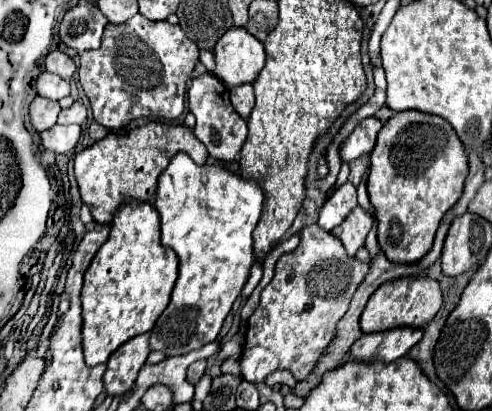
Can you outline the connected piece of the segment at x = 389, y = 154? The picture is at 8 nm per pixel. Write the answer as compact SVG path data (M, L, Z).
M405 110L391 116L371 152L367 192L379 220L379 248L391 262L411 264L433 246L443 214L459 200L469 174L469 158L455 128L441 116Z

